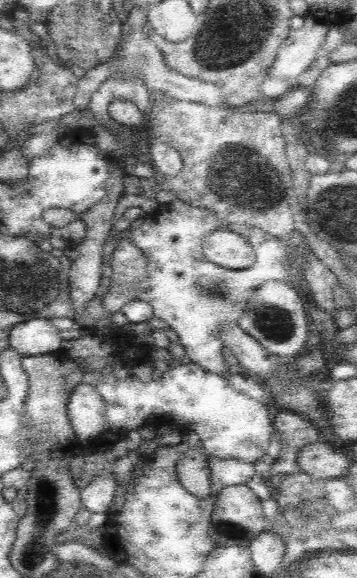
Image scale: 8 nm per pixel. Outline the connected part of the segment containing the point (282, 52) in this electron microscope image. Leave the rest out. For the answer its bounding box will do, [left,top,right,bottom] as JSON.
[269,18,329,82]

